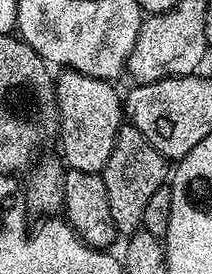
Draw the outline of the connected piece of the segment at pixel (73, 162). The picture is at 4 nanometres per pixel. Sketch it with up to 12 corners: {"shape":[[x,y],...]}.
{"shape":[[55,77],[69,169],[101,173],[124,122],[111,81]]}

